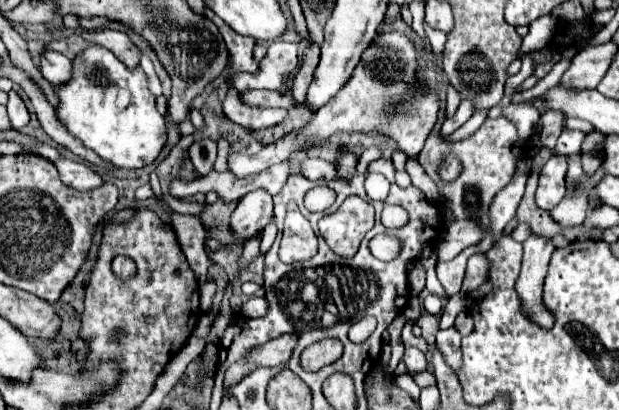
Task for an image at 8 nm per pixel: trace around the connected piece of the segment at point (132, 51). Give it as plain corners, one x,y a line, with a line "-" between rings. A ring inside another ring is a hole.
102,28
102,30
96,30
96,32
84,30
82,38
86,42
94,42
94,44
100,44
100,46
112,50
128,68
134,68
140,62
138,46
124,32
108,30
108,28

